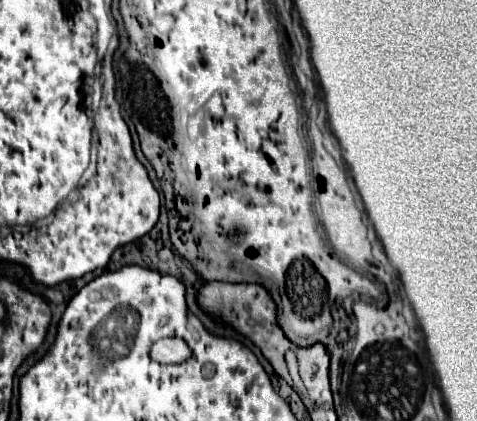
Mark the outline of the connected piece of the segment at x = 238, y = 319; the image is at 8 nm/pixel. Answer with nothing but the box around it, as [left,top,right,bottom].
[198,281,294,385]

